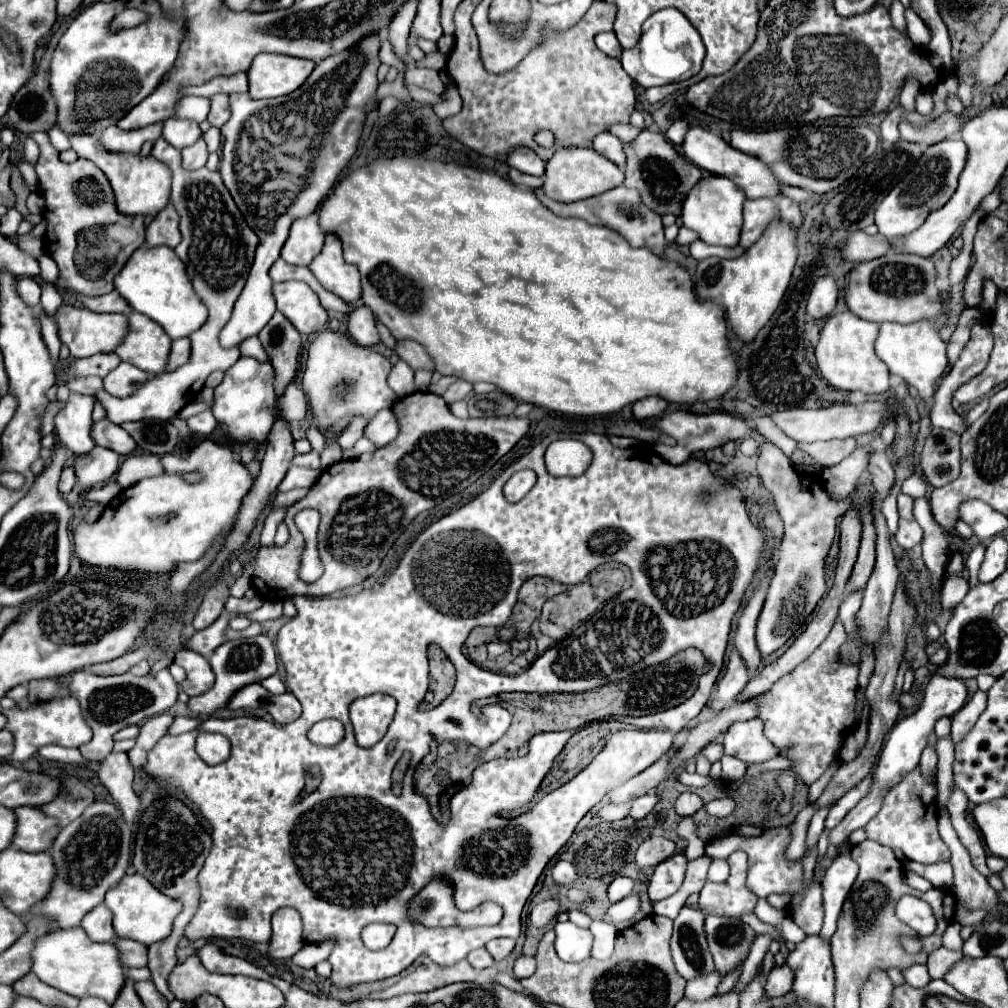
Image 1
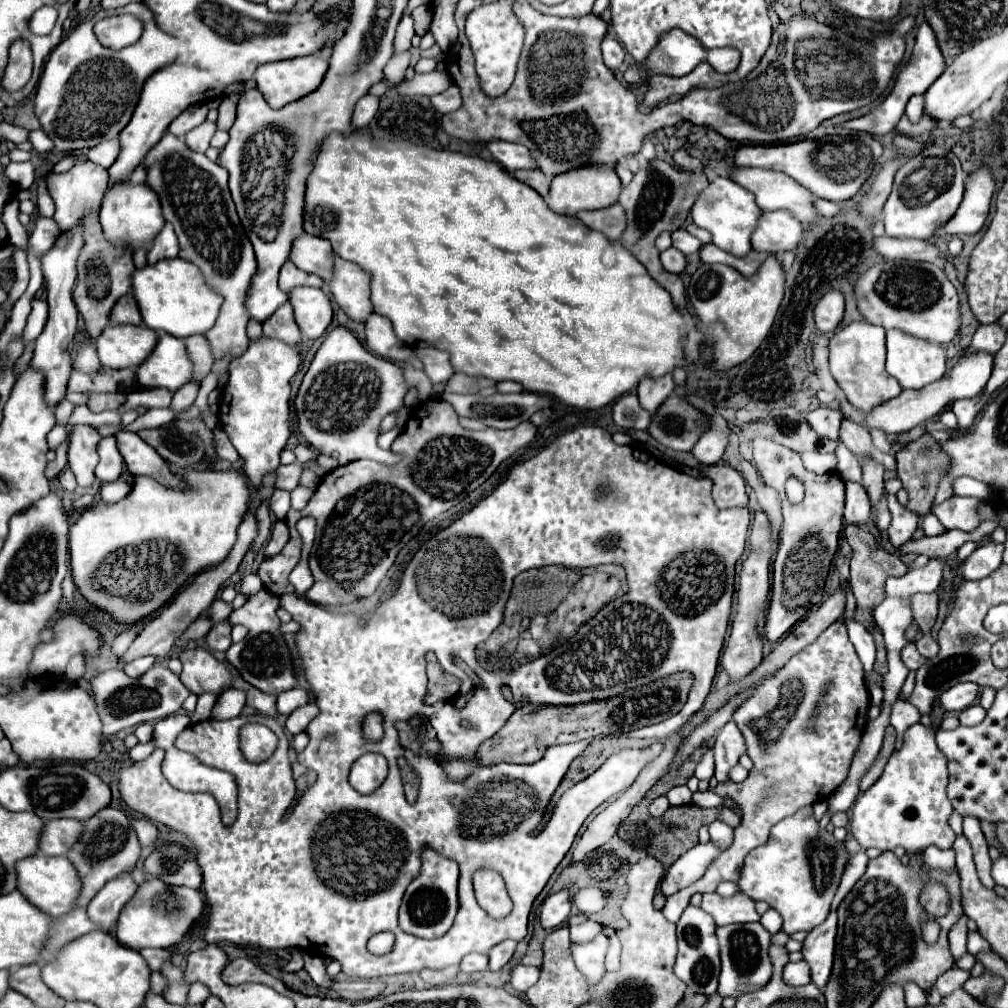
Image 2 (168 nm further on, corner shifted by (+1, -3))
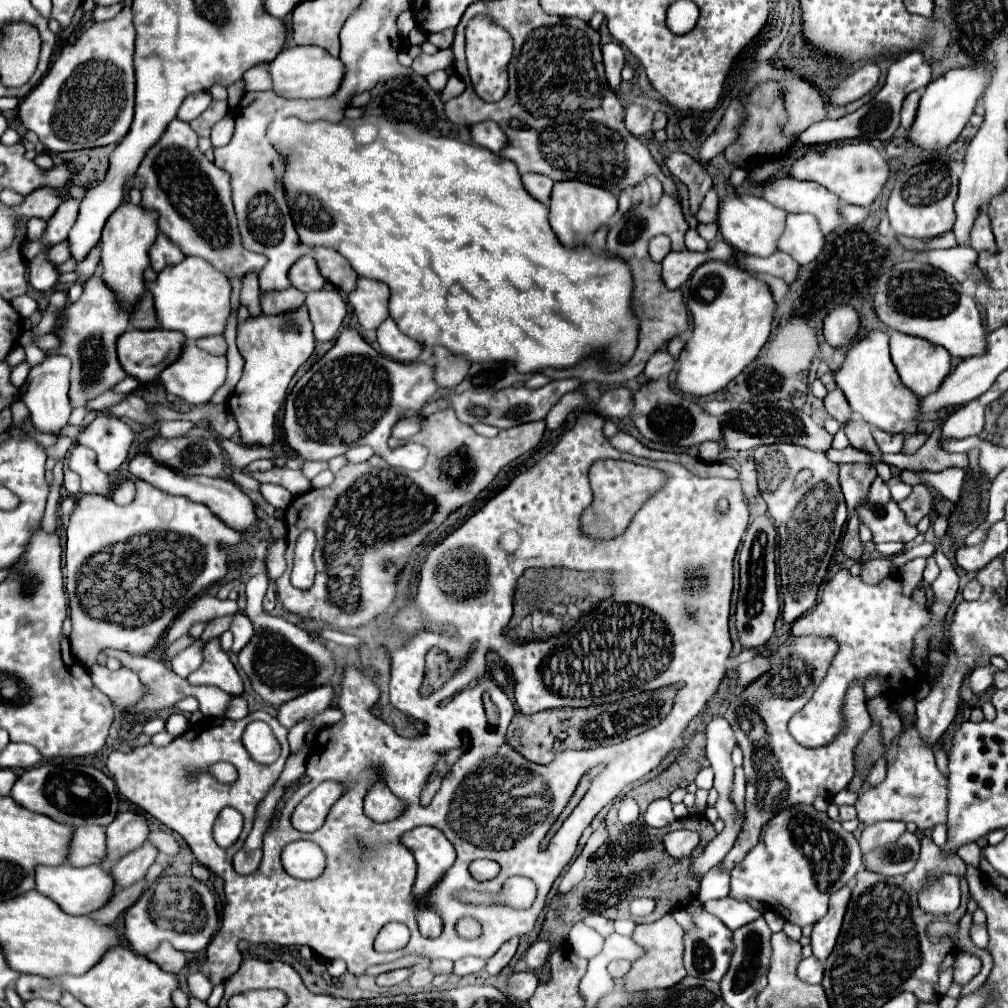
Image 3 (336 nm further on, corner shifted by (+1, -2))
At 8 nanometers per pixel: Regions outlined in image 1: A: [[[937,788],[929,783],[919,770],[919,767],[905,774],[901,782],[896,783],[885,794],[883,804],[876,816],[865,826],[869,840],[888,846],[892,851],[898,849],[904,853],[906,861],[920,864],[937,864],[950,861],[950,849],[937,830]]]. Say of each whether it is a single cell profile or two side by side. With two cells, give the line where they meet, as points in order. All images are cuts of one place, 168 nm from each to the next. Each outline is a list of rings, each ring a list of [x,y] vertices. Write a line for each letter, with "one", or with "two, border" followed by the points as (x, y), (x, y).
A: one

